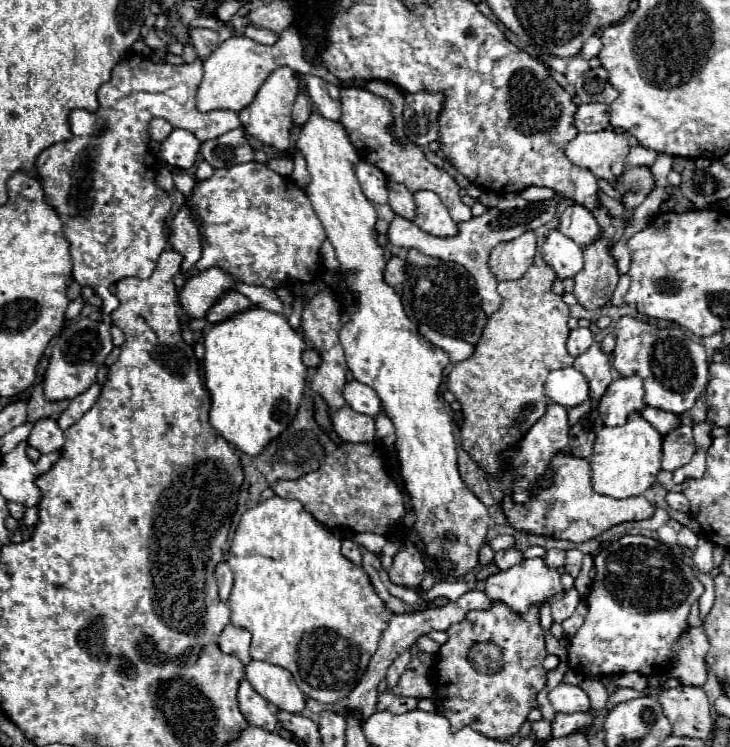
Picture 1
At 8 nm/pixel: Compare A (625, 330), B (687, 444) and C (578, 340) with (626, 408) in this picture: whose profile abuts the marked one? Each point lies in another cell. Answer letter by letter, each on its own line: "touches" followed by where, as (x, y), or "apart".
A: touches (642, 385)
B: apart
C: apart

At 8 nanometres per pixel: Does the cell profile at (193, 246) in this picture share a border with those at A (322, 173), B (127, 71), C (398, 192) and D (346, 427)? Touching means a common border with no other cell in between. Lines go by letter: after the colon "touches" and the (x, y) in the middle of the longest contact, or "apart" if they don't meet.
A: apart
B: touches (167, 237)
C: apart
D: apart

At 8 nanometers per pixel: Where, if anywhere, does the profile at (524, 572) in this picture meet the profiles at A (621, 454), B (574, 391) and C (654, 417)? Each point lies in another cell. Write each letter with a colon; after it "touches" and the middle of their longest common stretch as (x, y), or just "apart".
A: apart
B: apart
C: apart

